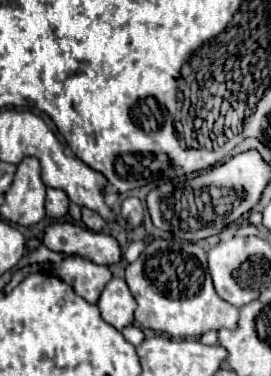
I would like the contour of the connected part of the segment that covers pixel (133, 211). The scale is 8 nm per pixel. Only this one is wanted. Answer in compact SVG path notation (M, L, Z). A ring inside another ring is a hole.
M126 197L122 201L122 219L126 219L132 227L140 225L142 223L142 215L144 215L144 209L142 209L142 203L138 197Z

